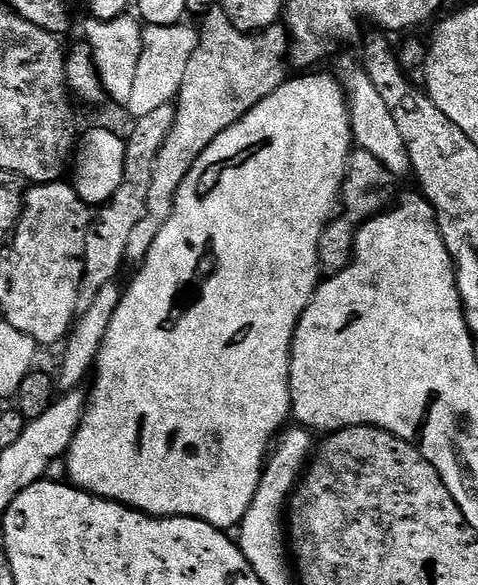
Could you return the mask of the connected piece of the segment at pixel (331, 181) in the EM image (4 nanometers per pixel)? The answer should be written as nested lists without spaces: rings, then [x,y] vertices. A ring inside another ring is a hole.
[[[317,72],[302,73],[305,74],[302,78],[290,77],[282,86],[275,88],[275,92],[271,92],[271,96],[259,100],[259,104],[255,104],[255,108],[251,108],[251,112],[247,112],[247,116],[243,116],[235,124],[231,124],[231,128],[227,128],[222,134],[215,136],[215,140],[211,140],[211,144],[201,153],[199,160],[195,160],[195,164],[187,172],[187,176],[183,180],[183,184],[173,201],[173,210],[170,212],[169,218],[163,224],[159,236],[155,236],[155,240],[147,252],[145,261],[140,263],[138,270],[141,271],[134,276],[133,283],[129,287],[127,285],[124,287],[121,303],[119,304],[119,308],[115,310],[115,316],[111,316],[111,324],[107,328],[107,336],[101,345],[101,351],[97,357],[97,365],[95,367],[97,379],[93,382],[93,391],[88,391],[85,415],[82,416],[79,428],[75,432],[73,442],[69,445],[67,451],[67,463],[69,462],[68,481],[76,486],[78,490],[85,490],[97,498],[107,499],[108,502],[118,502],[124,506],[130,506],[132,510],[137,510],[141,514],[150,514],[153,518],[194,518],[195,520],[203,520],[217,530],[226,532],[232,531],[232,526],[233,529],[240,527],[243,516],[247,516],[247,508],[251,508],[251,500],[255,500],[255,492],[259,488],[261,471],[265,469],[265,463],[271,453],[271,447],[281,431],[286,429],[288,422],[285,421],[290,421],[293,413],[291,392],[289,391],[289,357],[293,351],[293,336],[295,328],[307,308],[307,304],[311,304],[313,293],[317,291],[319,279],[322,277],[321,265],[319,264],[319,240],[323,236],[325,227],[329,225],[331,219],[338,213],[341,186],[345,182],[345,170],[349,166],[349,155],[355,149],[351,124],[349,123],[349,103],[345,101],[345,91],[341,89],[341,83],[337,81],[332,73],[313,73]]]

